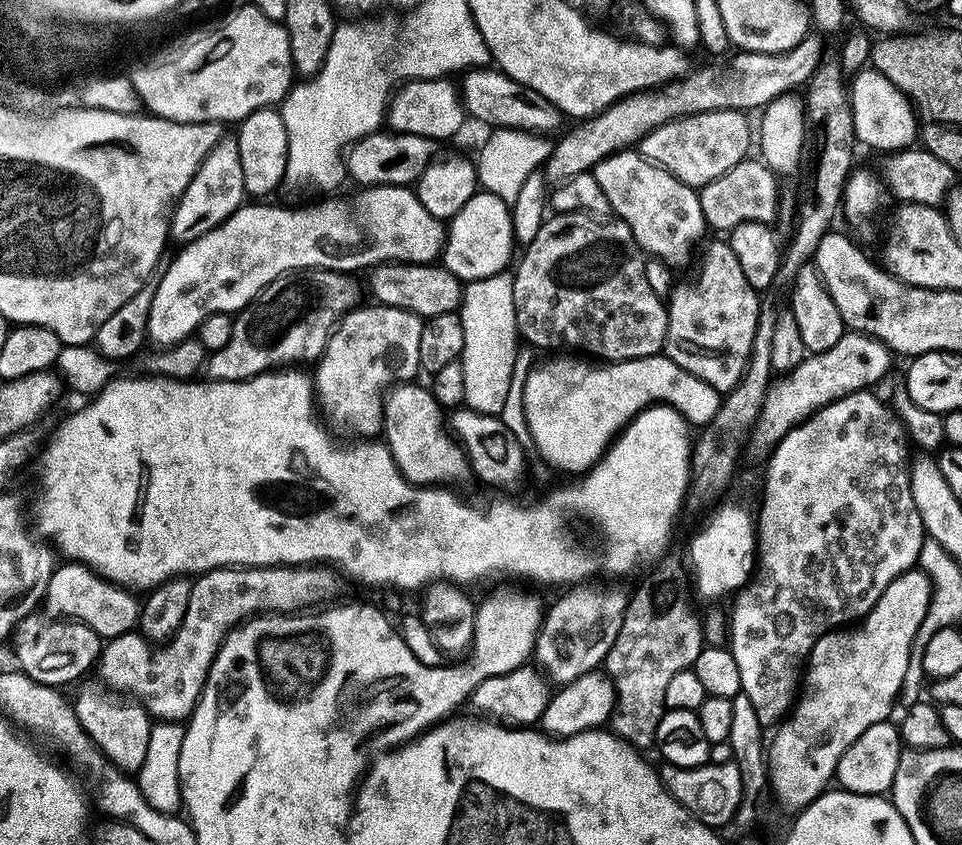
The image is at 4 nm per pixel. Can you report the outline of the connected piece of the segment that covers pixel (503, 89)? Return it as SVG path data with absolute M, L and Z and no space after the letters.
M492 66L482 68L473 68L463 73L462 79L459 81L458 91L464 101L464 111L469 117L472 116L476 120L481 120L484 124L490 124L493 129L498 128L516 128L520 132L530 132L537 134L552 134L552 131L559 126L562 121L562 113L560 109L554 107L548 99L530 88L526 88L513 79L510 75L503 71L497 70Z

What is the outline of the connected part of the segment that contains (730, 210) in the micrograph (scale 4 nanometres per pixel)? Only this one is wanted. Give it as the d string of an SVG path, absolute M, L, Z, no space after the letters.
M745 158L736 163L725 175L705 184L699 191L705 223L712 229L730 232L747 221L773 223L780 207L777 177L759 159Z

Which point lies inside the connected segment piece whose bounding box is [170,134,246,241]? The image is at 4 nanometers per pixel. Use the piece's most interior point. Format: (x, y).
(216, 191)

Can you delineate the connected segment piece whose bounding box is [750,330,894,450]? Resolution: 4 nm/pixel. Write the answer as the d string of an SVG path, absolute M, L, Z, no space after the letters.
M845 331L845 334L842 338L838 338L838 342L834 342L834 346L830 346L830 350L819 354L808 354L804 357L804 360L801 364L793 369L791 372L781 375L779 378L773 379L771 384L768 385L768 392L765 394L764 404L761 407L760 416L757 417L756 423L754 425L754 431L751 433L750 440L751 443L754 442L760 448L765 448L765 450L771 450L775 448L776 443L780 441L786 435L791 428L796 427L797 424L801 424L802 421L807 420L809 416L812 416L817 412L819 408L824 408L827 404L833 404L836 400L841 400L844 396L849 396L852 392L863 392L865 390L871 389L872 384L876 384L888 371L892 368L892 359L894 359L894 353L891 349L887 347L882 341L877 340L872 336L868 336L866 333L856 332L856 331Z

